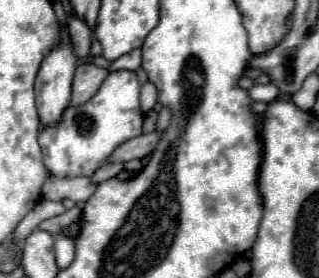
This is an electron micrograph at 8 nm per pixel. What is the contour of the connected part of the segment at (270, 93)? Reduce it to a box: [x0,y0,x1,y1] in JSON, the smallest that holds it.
[248,83,280,103]

